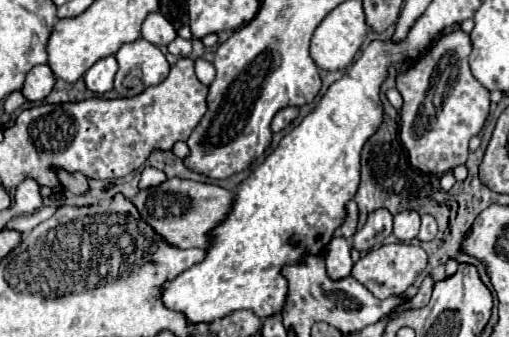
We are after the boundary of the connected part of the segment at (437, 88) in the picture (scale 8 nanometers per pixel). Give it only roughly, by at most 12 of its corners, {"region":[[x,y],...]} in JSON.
{"region":[[439,36],[395,86],[411,166],[465,164],[489,114],[471,36]]}

